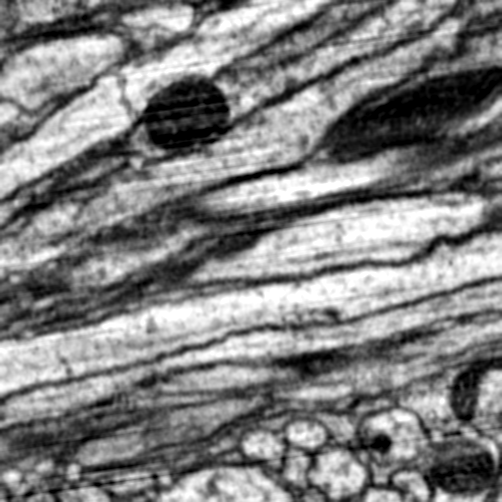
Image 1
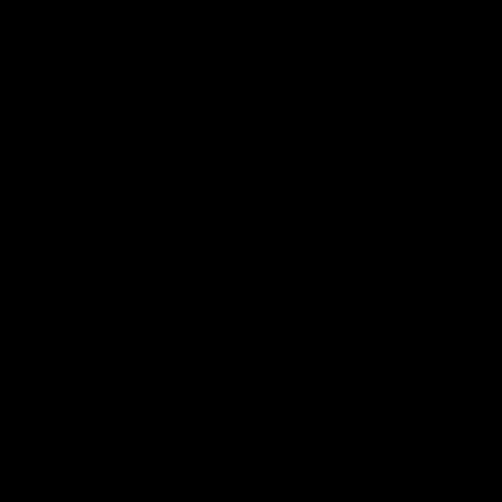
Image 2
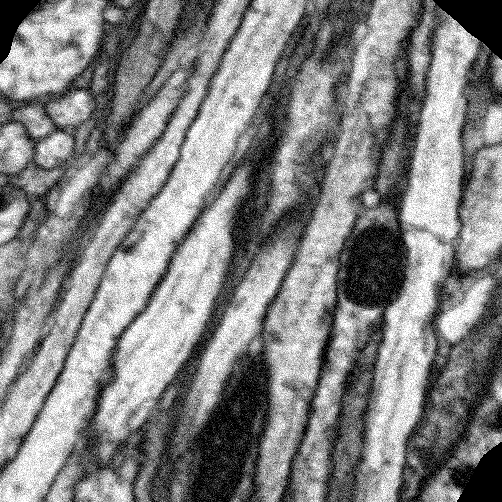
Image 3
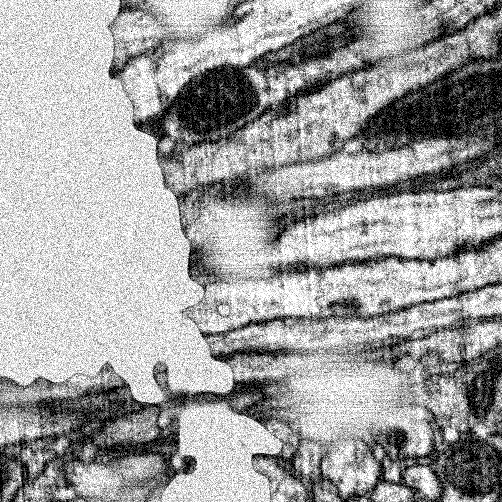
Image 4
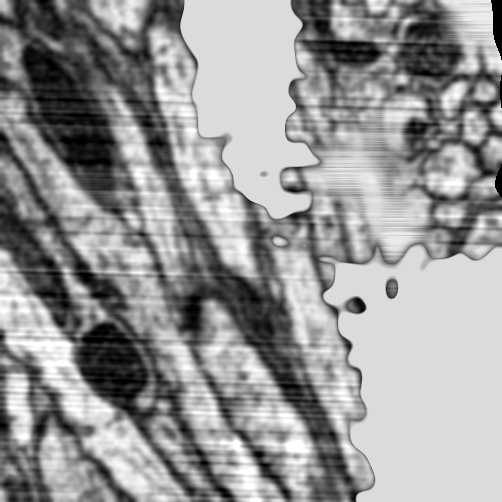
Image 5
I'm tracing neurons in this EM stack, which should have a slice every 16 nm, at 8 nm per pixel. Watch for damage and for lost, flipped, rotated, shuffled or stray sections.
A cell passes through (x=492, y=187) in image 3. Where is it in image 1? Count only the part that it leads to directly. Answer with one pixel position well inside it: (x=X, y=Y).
(x=58, y=68)

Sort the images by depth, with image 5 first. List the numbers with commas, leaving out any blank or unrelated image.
5, 4, 3, 1

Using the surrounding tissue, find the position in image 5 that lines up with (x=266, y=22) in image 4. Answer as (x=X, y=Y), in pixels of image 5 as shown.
(x=27, y=327)

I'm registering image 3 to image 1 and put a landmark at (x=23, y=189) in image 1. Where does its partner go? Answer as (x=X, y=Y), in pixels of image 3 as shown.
(x=423, y=95)

